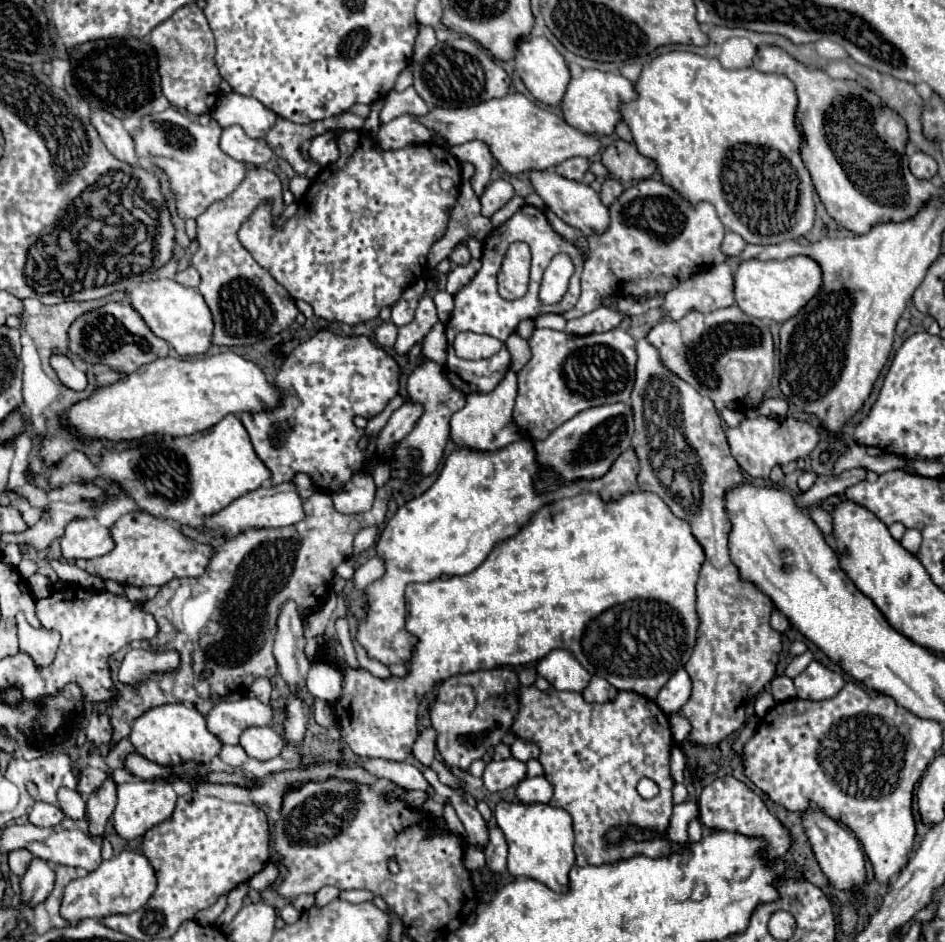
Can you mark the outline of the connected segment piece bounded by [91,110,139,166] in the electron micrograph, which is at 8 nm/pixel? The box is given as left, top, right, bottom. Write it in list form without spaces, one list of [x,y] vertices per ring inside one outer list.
[[[91,110],[91,122],[97,128],[101,140],[105,142],[107,150],[121,162],[129,164],[129,166],[139,166],[139,158],[135,154],[135,146],[133,146],[133,138],[129,136],[129,132],[123,128],[119,118],[113,118],[107,112],[101,110]]]

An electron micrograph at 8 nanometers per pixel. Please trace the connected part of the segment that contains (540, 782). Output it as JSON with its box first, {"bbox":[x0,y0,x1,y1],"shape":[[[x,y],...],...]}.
{"bbox":[517,776,553,804],"shape":[[[537,776],[535,780],[523,780],[517,786],[517,796],[521,802],[529,804],[529,802],[549,802],[553,798],[553,786],[549,784],[549,780],[545,776]]]}

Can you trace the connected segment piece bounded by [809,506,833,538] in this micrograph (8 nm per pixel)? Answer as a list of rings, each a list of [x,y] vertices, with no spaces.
[[[815,506],[815,508],[811,508],[809,516],[811,516],[811,520],[817,524],[817,528],[825,534],[825,538],[829,538],[829,536],[831,536],[831,528],[833,528],[833,526],[831,526],[831,514],[825,512],[823,508]]]

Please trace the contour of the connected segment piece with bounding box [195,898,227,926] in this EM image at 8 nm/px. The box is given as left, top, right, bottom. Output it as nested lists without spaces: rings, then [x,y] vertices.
[[[219,898],[213,906],[197,912],[197,914],[195,914],[195,922],[199,922],[201,926],[211,926],[211,924],[215,924],[215,920],[219,918],[219,914],[225,910],[225,900],[227,900],[227,898]]]

